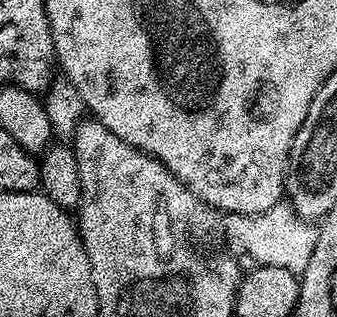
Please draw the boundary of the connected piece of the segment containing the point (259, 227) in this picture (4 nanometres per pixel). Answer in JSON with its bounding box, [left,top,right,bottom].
[223,202,319,274]

